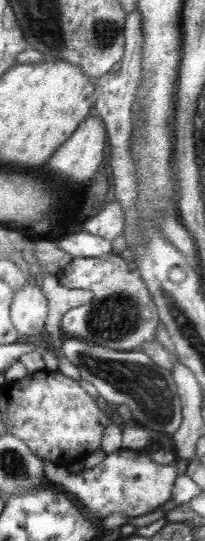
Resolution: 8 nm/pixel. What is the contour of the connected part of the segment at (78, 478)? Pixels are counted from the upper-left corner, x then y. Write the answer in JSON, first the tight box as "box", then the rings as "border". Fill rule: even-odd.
{"box":[41,448,178,519],"border":[[[123,448],[105,454],[105,458],[99,464],[91,468],[84,468],[79,473],[70,472],[67,466],[57,465],[48,462],[46,459],[41,459],[41,461],[48,483],[57,484],[63,491],[72,493],[73,497],[76,497],[77,501],[80,501],[81,505],[88,509],[89,513],[92,513],[94,517],[100,517],[100,519],[111,515],[111,513],[121,513],[125,517],[132,518],[153,511],[153,509],[159,507],[159,505],[162,506],[170,499],[175,478],[178,476],[175,461],[170,464],[160,465],[149,458],[147,451],[136,452]]]}

